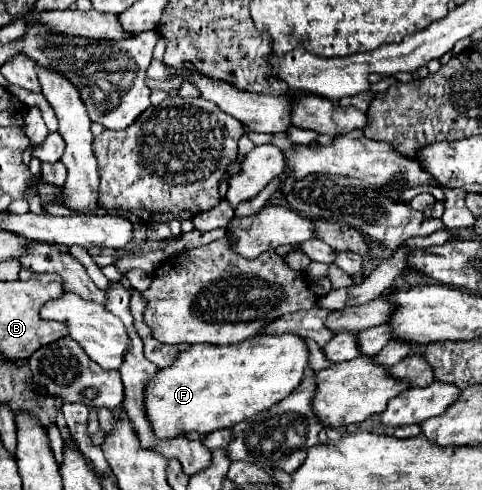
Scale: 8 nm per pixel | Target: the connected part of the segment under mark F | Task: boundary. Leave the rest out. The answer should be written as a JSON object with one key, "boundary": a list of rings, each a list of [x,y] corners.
{"boundary":[[[254,336],[244,340],[242,344],[228,344],[224,348],[216,348],[214,344],[196,344],[188,350],[180,352],[170,368],[162,368],[144,388],[144,410],[152,424],[156,438],[170,440],[180,434],[198,432],[202,436],[232,428],[240,420],[252,418],[272,404],[284,400],[290,392],[294,392],[304,376],[308,366],[308,346],[298,336]]]}

